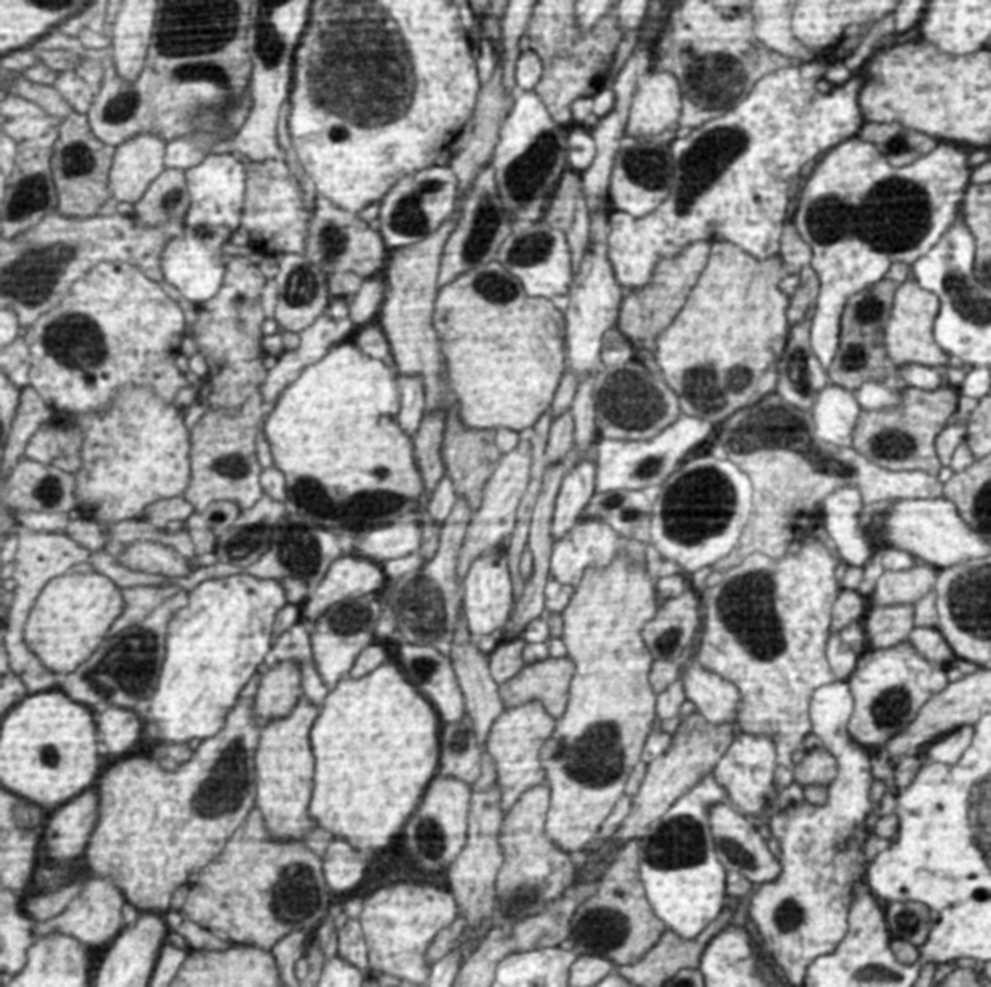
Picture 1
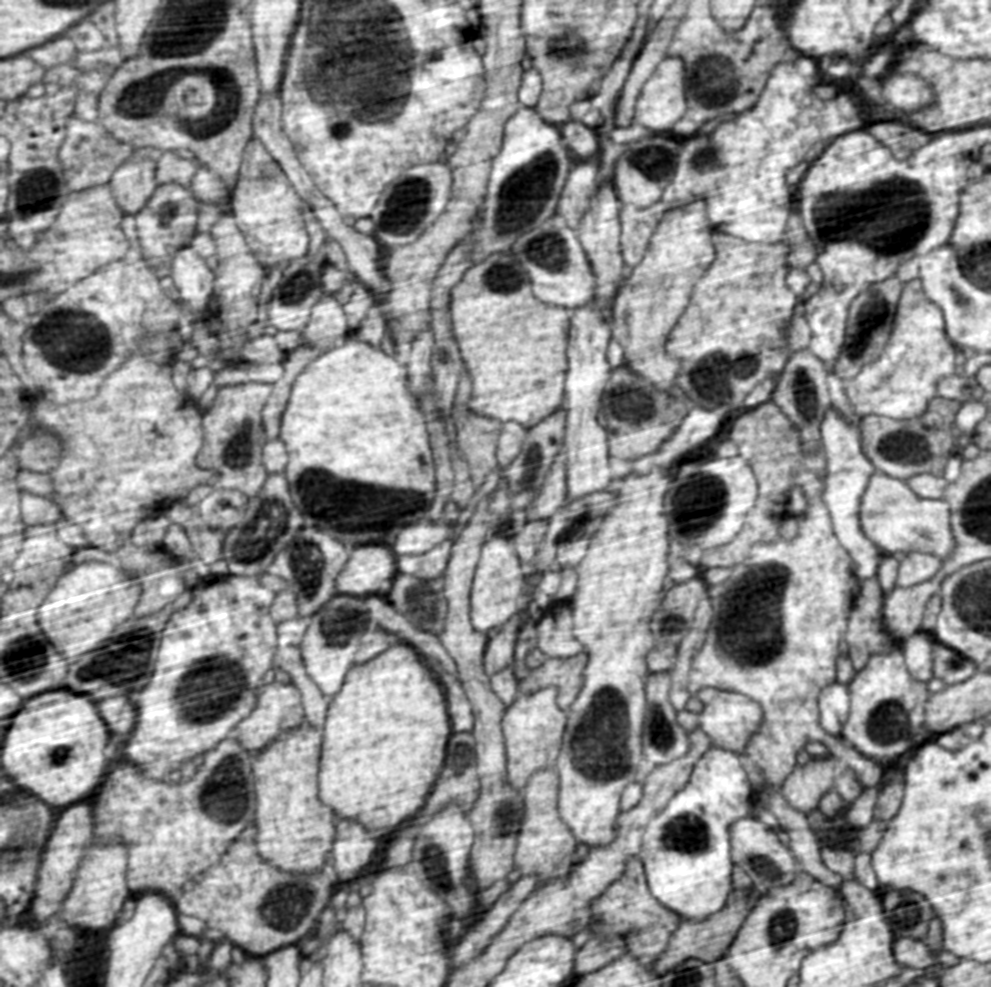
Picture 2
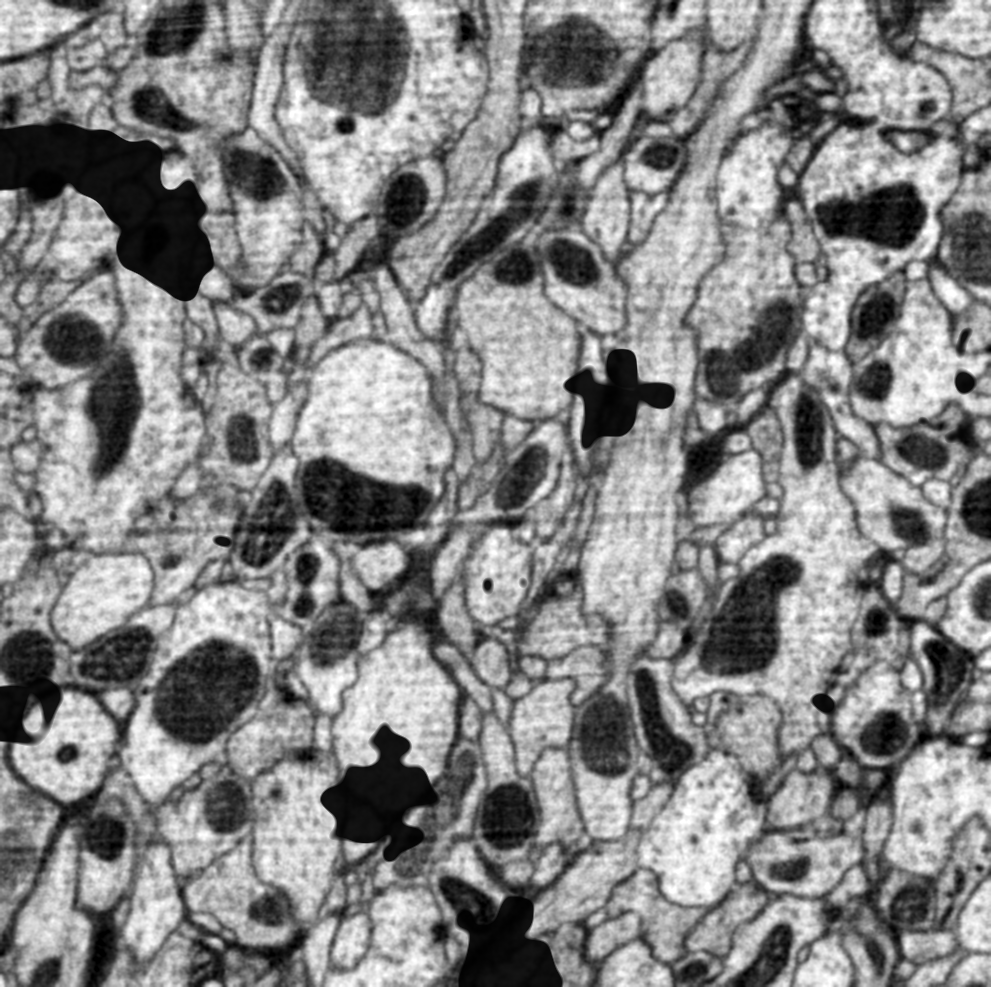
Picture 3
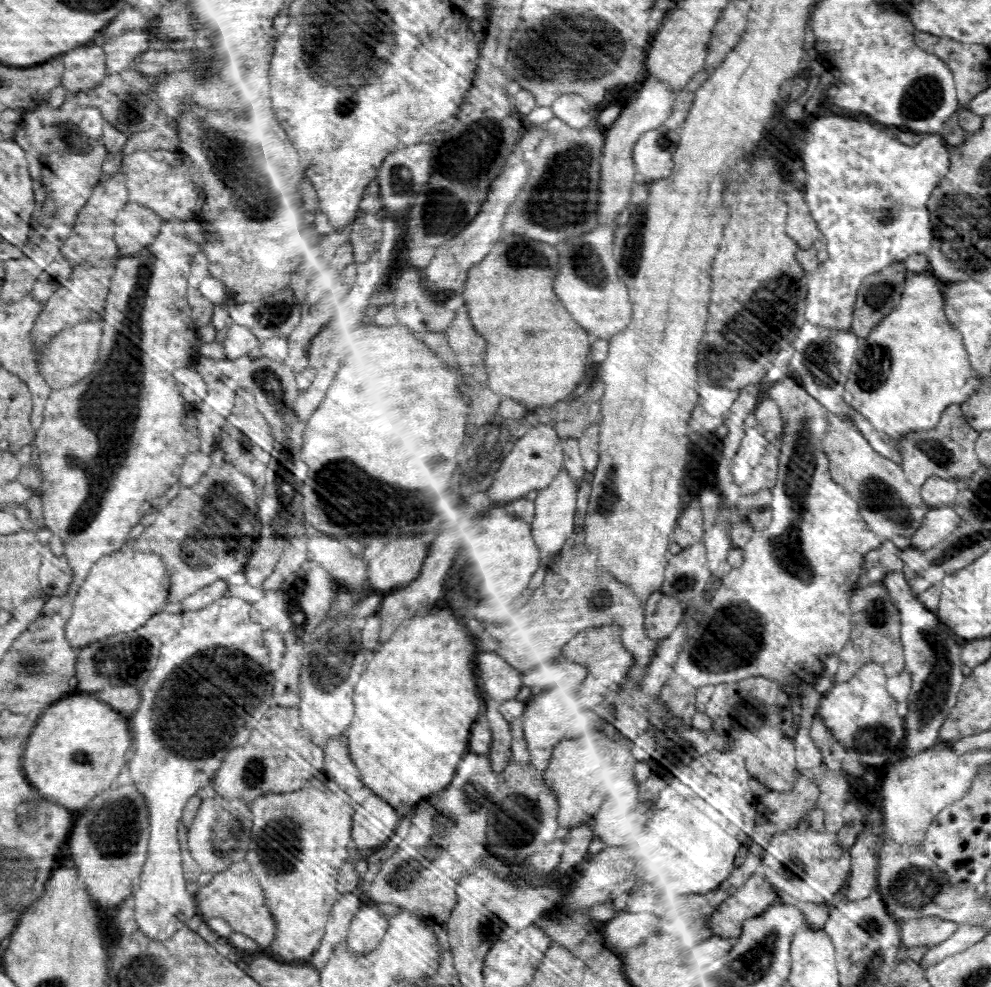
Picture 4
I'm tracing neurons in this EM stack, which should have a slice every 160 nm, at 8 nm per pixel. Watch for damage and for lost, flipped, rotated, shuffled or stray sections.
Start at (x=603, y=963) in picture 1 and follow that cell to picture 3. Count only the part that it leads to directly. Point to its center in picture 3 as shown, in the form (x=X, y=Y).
(x=610, y=936)

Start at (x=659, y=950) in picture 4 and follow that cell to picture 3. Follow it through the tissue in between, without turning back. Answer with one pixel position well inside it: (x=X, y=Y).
(x=631, y=983)

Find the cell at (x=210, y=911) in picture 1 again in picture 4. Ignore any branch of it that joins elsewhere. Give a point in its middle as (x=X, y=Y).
(x=235, y=895)

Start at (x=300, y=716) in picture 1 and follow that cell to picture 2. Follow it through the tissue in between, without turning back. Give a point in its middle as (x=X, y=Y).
(x=295, y=829)

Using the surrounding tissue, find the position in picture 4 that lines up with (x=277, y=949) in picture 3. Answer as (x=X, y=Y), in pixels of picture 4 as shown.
(x=281, y=957)

